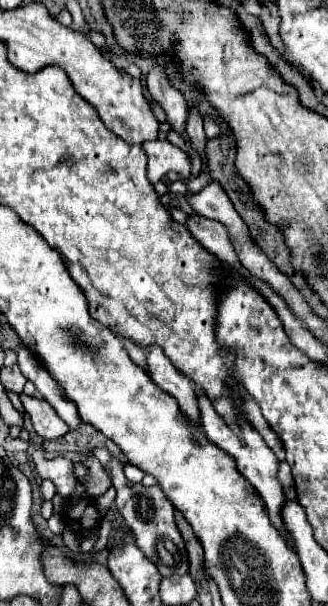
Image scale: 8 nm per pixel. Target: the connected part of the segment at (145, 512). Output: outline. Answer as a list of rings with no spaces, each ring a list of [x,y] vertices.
[[[116,458],[110,460],[110,476],[112,484],[116,488],[116,508],[120,516],[124,518],[126,526],[134,532],[136,544],[142,548],[148,560],[152,560],[162,576],[174,576],[174,574],[186,574],[190,570],[188,564],[188,552],[184,546],[184,540],[176,528],[174,522],[174,506],[166,498],[166,494],[156,488],[156,492],[144,492],[142,484],[132,484],[124,476],[124,464]]]

